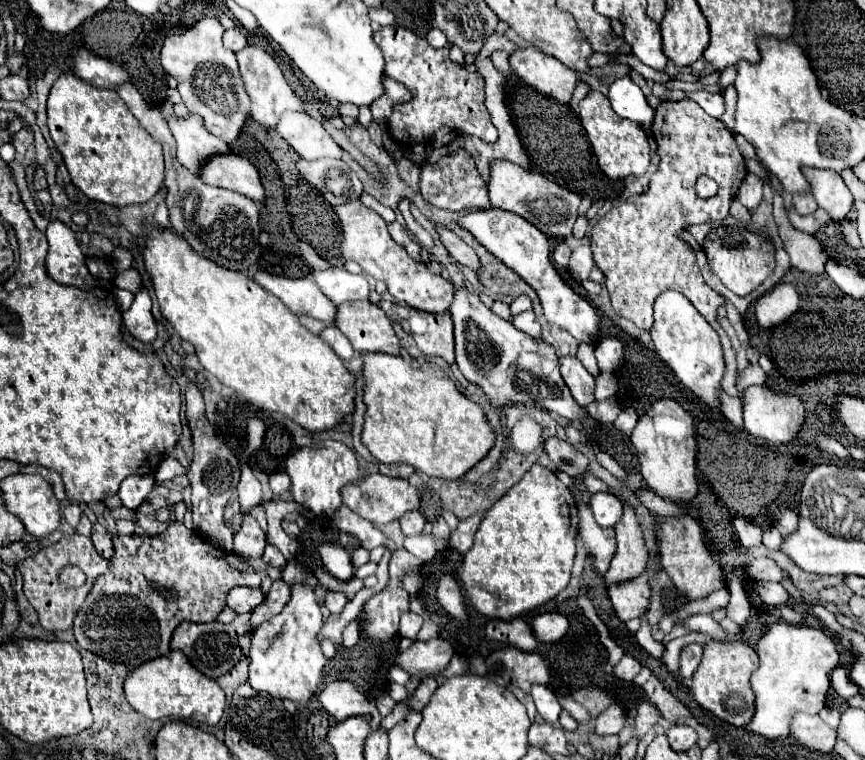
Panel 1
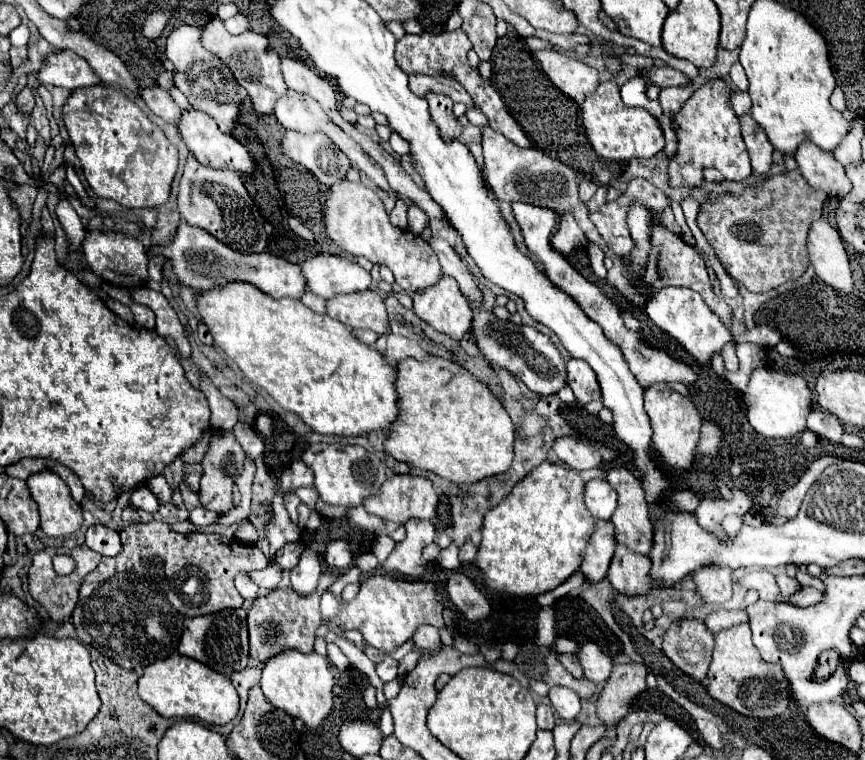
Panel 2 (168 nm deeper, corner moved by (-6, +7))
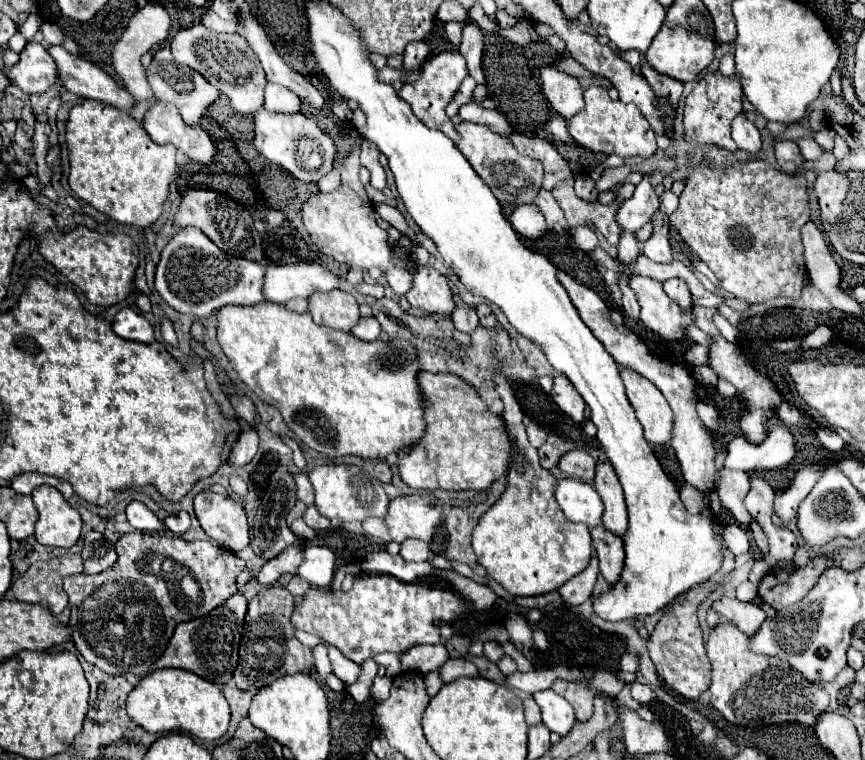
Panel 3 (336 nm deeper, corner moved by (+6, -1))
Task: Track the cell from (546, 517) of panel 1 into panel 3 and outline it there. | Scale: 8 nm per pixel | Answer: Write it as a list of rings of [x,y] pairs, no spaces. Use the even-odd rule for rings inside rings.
[[[498,364],[494,372],[496,392],[504,402],[504,418],[508,422],[508,432],[516,440],[516,450],[524,456],[524,472],[512,468],[508,472],[508,486],[500,500],[484,512],[478,520],[472,546],[490,578],[500,582],[514,596],[538,596],[560,588],[572,576],[580,574],[592,558],[592,538],[586,524],[574,524],[564,518],[560,506],[554,498],[556,476],[540,466],[536,448],[528,442],[526,428],[522,422],[522,410],[514,400],[512,388],[504,378],[502,366]]]

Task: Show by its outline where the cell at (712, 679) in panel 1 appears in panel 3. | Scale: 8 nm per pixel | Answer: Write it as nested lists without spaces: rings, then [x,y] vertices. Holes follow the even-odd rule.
[[[720,622],[714,626],[706,642],[706,650],[712,662],[710,704],[732,724],[756,728],[798,722],[804,726],[814,726],[818,716],[824,714],[830,704],[830,696],[824,686],[810,682],[780,658],[752,652],[750,638],[730,622]]]

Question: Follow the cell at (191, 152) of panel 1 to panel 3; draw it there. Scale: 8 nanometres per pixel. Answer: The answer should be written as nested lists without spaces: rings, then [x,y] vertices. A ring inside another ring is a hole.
[[[50,46],[48,54],[58,66],[60,86],[68,92],[116,106],[120,110],[130,110],[130,106],[134,104],[132,96],[128,96],[122,86],[118,86],[106,72],[102,72],[90,60],[72,56],[62,46]]]

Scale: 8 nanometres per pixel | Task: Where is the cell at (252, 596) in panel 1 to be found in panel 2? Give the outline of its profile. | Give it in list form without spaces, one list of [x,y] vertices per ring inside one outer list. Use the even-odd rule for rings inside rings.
[[[268,564],[264,570],[258,570],[258,572],[250,572],[248,578],[252,582],[256,582],[258,588],[266,588],[266,590],[274,590],[282,578],[282,568],[278,564]]]

